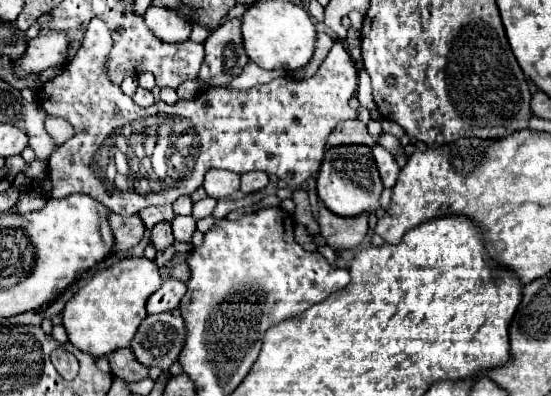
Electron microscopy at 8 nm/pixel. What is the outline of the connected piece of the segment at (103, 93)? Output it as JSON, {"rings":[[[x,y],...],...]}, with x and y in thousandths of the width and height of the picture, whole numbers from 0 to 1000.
{"rings":[[[169,45],[136,146],[129,146],[111,182],[71,227],[71,263],[78,278],[89,293],[122,303],[136,328],[132,348],[111,364],[89,399],[89,500],[118,500],[151,485],[191,515],[201,535],[238,545],[270,520],[314,515],[325,495],[350,490],[368,465],[368,444],[379,424],[408,424],[430,439],[477,429],[506,444],[525,470],[543,470],[579,429],[597,333],[615,308],[648,298],[648,278],[637,278],[630,263],[648,227],[648,172],[619,106],[608,106],[575,187],[557,202],[499,197],[452,227],[383,222],[376,227],[376,247],[365,242],[343,258],[325,253],[318,263],[289,253],[274,273],[249,268],[241,247],[220,232],[216,212],[198,207],[198,192],[191,187],[191,146],[198,146],[201,121],[205,101],[198,66],[191,66],[183,45]]]}

